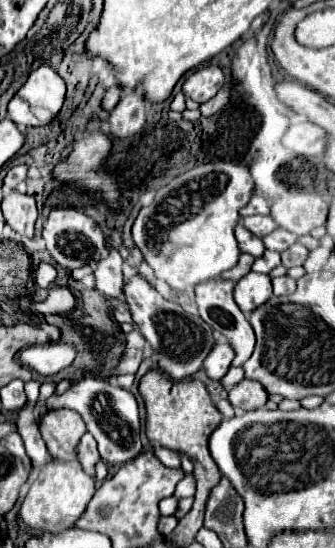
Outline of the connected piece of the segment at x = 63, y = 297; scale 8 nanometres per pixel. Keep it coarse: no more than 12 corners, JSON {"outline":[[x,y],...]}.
{"outline":[[52,287],[48,299],[32,303],[34,313],[50,315],[74,309],[68,287]]}

